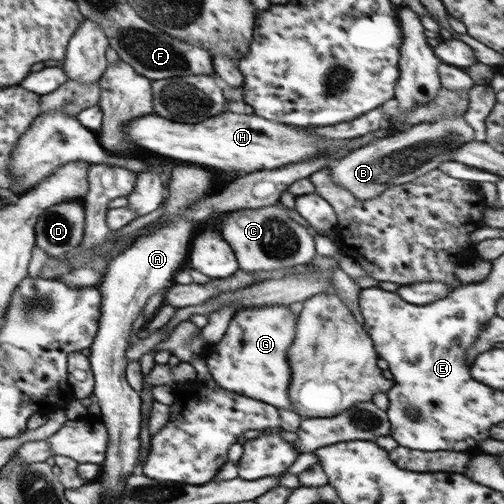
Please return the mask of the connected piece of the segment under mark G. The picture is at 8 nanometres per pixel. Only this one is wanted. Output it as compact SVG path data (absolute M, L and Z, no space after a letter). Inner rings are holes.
M288 304L236 311L220 342L206 348L207 370L220 388L270 404L276 409L292 410L290 403L290 365L286 352L296 334L296 318Z

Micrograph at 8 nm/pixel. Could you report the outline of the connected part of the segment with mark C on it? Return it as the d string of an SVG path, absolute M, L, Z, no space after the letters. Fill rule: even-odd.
M281 202L263 206L262 208L245 208L244 210L235 210L228 212L220 227L223 239L233 248L235 257L237 258L239 269L244 272L262 272L266 270L276 270L277 268L290 268L300 264L309 264L316 256L315 237L313 237L306 229L294 221L288 213L292 208L288 208Z

